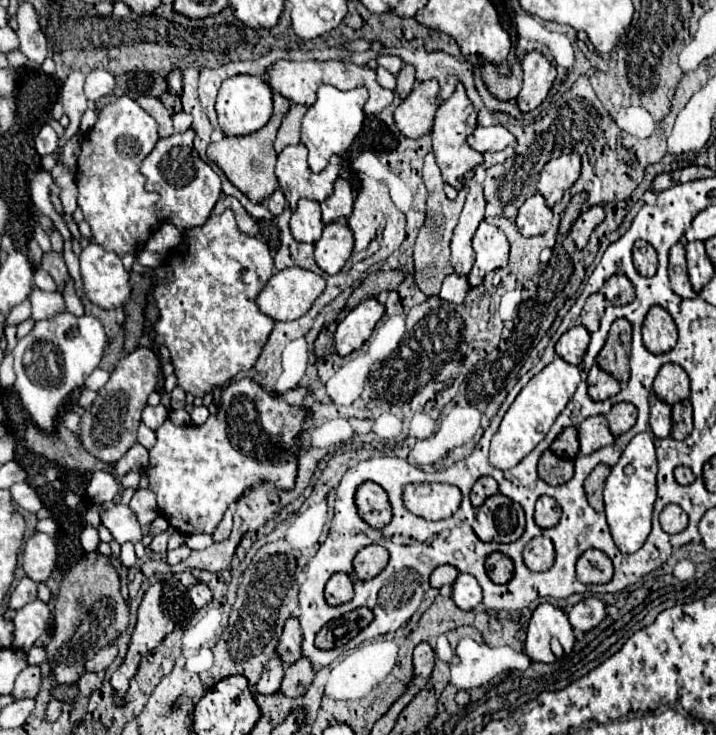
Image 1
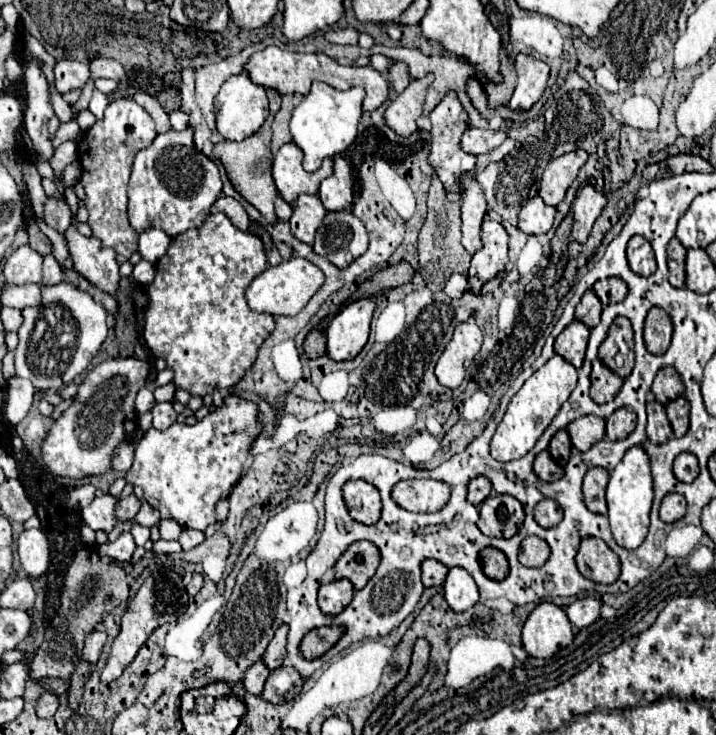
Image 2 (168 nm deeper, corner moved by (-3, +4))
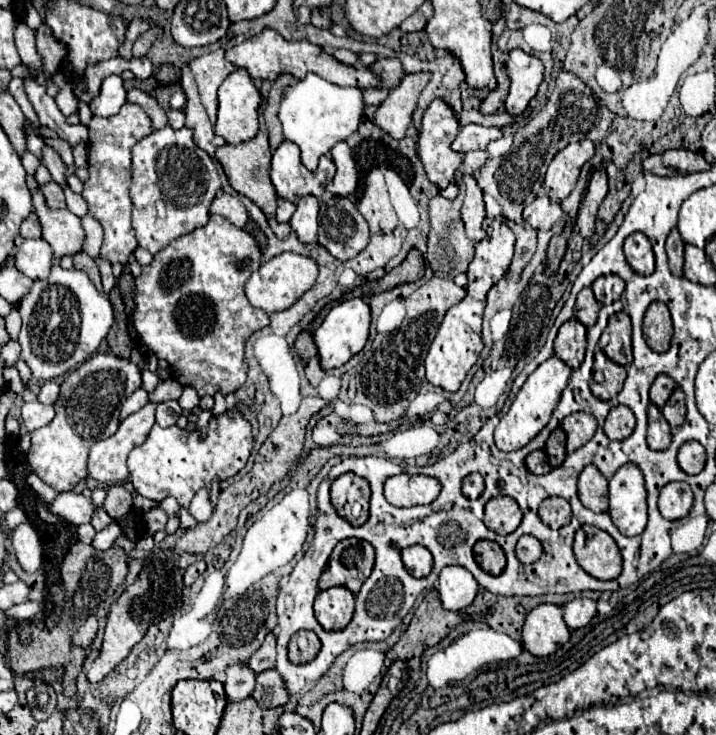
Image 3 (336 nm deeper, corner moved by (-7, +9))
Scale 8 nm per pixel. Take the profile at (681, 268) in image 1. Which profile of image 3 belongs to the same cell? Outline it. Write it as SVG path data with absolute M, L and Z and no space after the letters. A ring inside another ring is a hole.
M672 229L666 239L666 255L670 261L670 271L674 277L682 277L682 265L684 265L684 241L678 233L678 229Z

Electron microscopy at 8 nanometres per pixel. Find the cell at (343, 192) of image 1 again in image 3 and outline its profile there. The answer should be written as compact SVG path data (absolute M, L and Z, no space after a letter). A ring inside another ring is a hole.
M346 141L336 143L330 151L330 157L336 165L336 175L334 175L332 183L328 183L328 191L334 195L342 195L342 197L353 194L357 187L359 173L352 149L348 147Z

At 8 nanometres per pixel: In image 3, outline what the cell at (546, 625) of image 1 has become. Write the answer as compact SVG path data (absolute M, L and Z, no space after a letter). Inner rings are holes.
M538 605L526 615L522 629L522 647L536 655L548 657L556 653L570 637L570 631L562 619L562 609L558 605Z

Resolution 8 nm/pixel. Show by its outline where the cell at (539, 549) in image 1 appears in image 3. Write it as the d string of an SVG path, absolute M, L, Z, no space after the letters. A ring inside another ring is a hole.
M522 535L516 543L516 557L520 563L534 563L542 555L542 545L532 535Z

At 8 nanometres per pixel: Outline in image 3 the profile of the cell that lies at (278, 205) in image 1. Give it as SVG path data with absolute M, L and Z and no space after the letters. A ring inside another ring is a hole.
M278 199L278 215L276 215L276 221L280 221L280 223L288 223L294 211L296 211L296 207L294 207L290 201L286 201L286 199Z

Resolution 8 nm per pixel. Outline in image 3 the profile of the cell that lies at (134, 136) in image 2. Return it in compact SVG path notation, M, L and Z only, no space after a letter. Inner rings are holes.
M126 103L116 115L112 117L92 117L90 125L90 139L88 139L88 173L90 177L84 181L82 197L88 203L88 215L100 221L104 229L104 243L100 249L100 257L114 263L126 265L130 253L138 247L130 217L132 217L132 201L128 195L130 177L132 177L132 147L152 133L152 121L140 109L140 105Z

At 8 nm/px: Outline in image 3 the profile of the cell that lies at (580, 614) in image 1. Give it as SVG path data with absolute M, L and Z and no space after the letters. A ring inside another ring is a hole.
M574 599L566 603L562 609L564 609L564 623L570 631L588 625L590 619L596 615L596 603L592 599Z

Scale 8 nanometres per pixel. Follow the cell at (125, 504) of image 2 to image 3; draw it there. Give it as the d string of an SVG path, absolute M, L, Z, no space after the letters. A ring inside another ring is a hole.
M110 485L108 487L108 493L106 493L106 499L104 499L104 509L110 517L118 519L118 517L124 517L130 507L132 507L132 495L122 487L122 485Z

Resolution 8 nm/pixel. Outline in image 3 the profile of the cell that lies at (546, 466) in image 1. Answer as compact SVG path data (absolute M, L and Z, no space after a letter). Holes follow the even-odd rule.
M532 451L528 457L526 457L526 469L530 473L536 473L536 475L542 475L542 473L548 473L550 471L550 465L546 461L546 453L544 451Z

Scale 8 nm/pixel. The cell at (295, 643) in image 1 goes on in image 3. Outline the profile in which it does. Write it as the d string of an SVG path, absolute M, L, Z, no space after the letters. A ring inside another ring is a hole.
M270 633L264 639L262 647L244 665L248 665L254 673L262 673L266 669L272 669L274 663L276 663L276 637Z

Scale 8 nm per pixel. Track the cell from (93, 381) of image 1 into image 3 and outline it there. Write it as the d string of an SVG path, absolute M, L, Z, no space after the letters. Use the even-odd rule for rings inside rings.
M46 381L40 385L40 391L38 391L38 401L40 403L54 403L58 399L58 393L60 393L60 387L58 387L58 381Z

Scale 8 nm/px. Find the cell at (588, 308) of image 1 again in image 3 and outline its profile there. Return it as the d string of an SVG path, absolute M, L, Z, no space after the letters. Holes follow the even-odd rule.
M586 287L578 293L576 305L574 305L574 319L580 321L584 327L592 327L598 319L598 309L600 309L600 305L598 305L592 289Z

